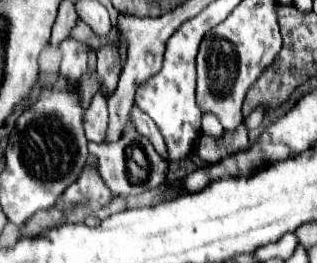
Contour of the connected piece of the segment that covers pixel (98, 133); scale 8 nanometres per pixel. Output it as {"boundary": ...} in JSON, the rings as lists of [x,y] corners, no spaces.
{"boundary":[[[101,92],[93,96],[89,110],[85,112],[85,134],[91,142],[103,142],[107,132],[107,102]]]}

